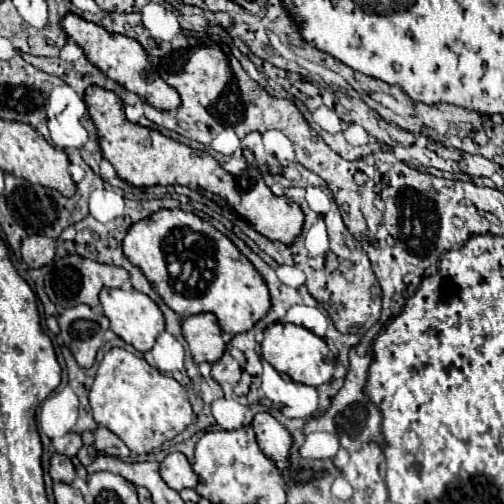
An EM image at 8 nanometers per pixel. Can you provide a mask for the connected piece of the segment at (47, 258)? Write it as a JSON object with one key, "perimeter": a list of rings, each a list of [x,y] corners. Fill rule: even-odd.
{"perimeter":[[[29,235],[29,237],[23,239],[21,255],[23,255],[23,261],[31,269],[39,269],[39,267],[53,261],[55,241],[49,239],[49,237],[43,237],[43,235]]]}

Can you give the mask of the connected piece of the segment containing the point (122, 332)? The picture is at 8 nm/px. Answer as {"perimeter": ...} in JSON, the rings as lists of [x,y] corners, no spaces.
{"perimeter":[[[103,289],[99,299],[103,305],[103,313],[111,321],[113,333],[117,333],[125,343],[133,345],[141,353],[153,349],[157,335],[161,331],[165,331],[165,317],[163,317],[159,305],[151,297],[147,297],[145,293],[141,293],[137,289],[129,289],[129,291],[127,289]]]}

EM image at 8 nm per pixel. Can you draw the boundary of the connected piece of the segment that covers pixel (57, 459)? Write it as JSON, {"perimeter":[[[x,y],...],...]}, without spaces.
{"perimeter":[[[55,453],[51,457],[51,467],[49,467],[49,475],[53,481],[61,481],[61,483],[71,483],[75,479],[75,467],[71,463],[69,457],[63,457],[59,453]]]}

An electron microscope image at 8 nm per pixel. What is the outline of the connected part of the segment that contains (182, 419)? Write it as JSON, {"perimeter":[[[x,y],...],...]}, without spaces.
{"perimeter":[[[113,347],[105,353],[97,369],[95,383],[89,391],[89,403],[95,421],[119,435],[137,455],[151,453],[153,449],[161,447],[193,421],[187,389],[181,387],[173,377],[151,367],[143,355],[135,355],[121,347]]]}

